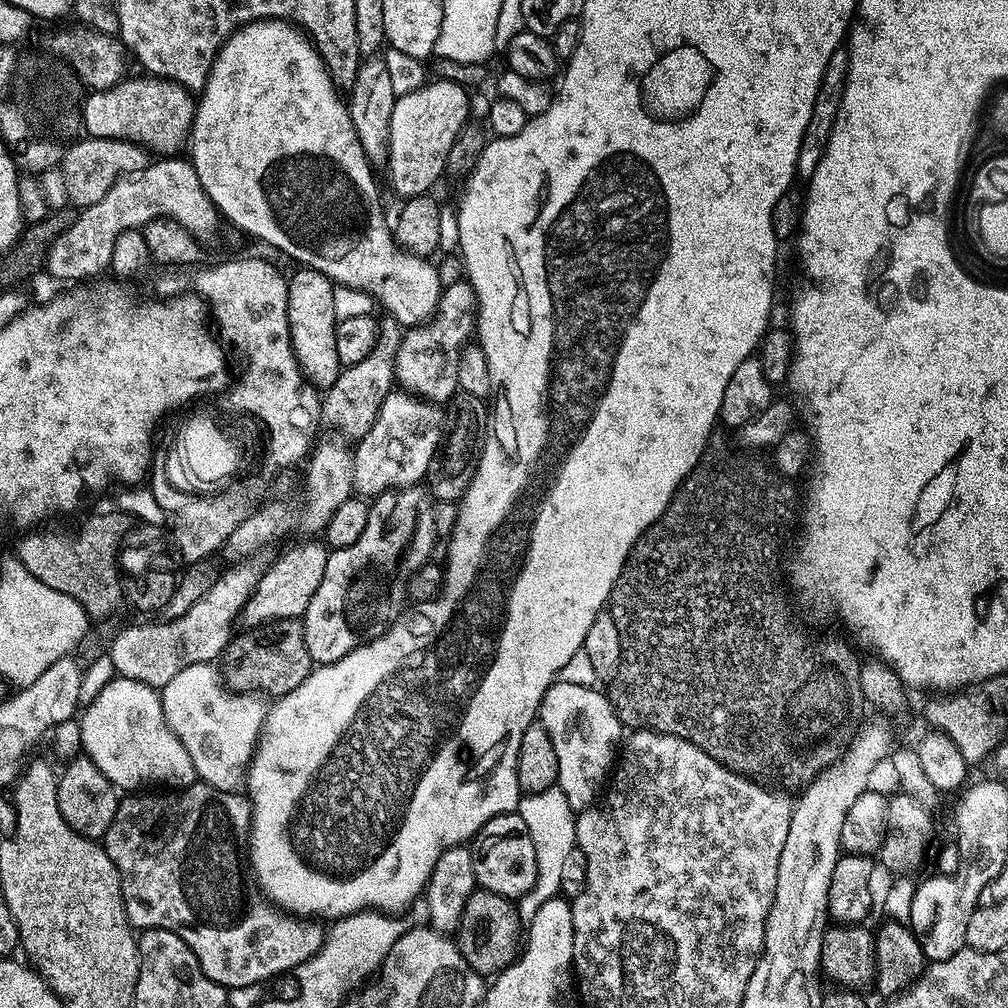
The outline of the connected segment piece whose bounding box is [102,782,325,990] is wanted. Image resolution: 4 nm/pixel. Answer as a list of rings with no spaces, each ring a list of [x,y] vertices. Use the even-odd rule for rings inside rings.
[[[203,782],[194,783],[189,788],[164,790],[161,793],[161,796],[140,796],[144,794],[125,795],[116,808],[116,821],[108,827],[102,841],[104,853],[110,858],[110,862],[114,862],[114,866],[120,875],[120,885],[124,895],[124,909],[133,929],[161,928],[162,930],[170,930],[174,934],[178,934],[178,938],[182,938],[182,942],[186,942],[186,946],[190,946],[194,958],[198,958],[198,966],[202,966],[202,974],[206,974],[206,978],[218,982],[226,990],[234,987],[250,986],[251,984],[263,985],[281,974],[291,973],[299,964],[306,962],[312,957],[322,946],[325,929],[319,923],[299,922],[291,915],[281,914],[277,911],[269,903],[259,887],[254,886],[249,873],[246,871],[245,861],[244,864],[240,861],[240,855],[243,852],[245,855],[248,848],[248,838],[252,826],[251,803],[243,795],[236,792],[218,790],[214,786]]]

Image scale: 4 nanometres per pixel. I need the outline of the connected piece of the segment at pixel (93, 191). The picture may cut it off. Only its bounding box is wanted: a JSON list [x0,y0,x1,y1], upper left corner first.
[59,137,150,210]

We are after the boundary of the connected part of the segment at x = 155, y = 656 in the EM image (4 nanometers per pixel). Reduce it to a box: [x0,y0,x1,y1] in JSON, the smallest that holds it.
[112,562,262,690]

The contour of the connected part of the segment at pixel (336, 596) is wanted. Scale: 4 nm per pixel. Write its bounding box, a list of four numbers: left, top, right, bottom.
[302,486,438,665]

